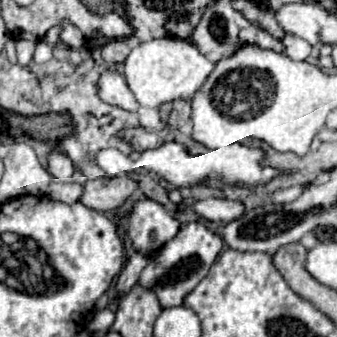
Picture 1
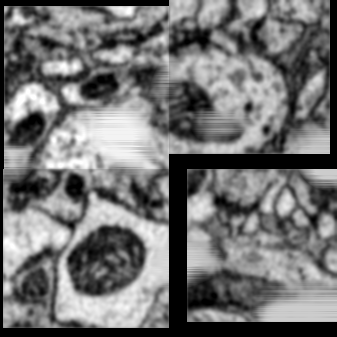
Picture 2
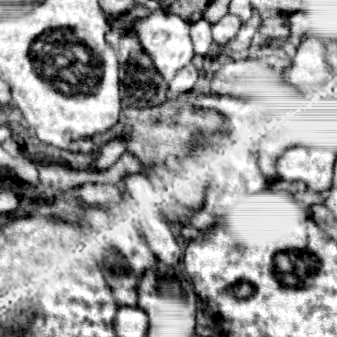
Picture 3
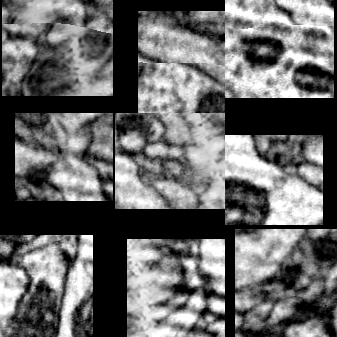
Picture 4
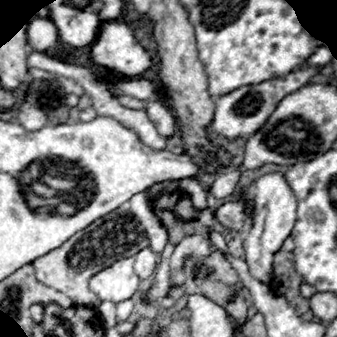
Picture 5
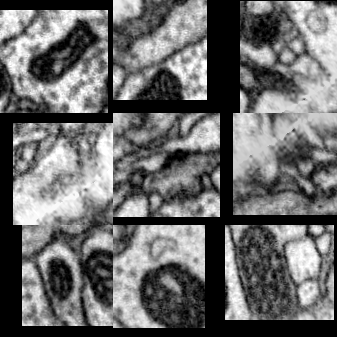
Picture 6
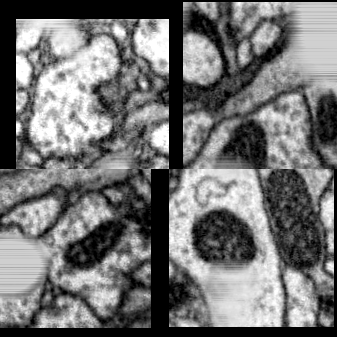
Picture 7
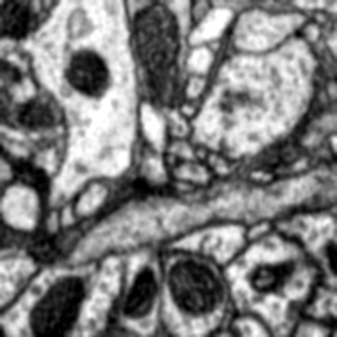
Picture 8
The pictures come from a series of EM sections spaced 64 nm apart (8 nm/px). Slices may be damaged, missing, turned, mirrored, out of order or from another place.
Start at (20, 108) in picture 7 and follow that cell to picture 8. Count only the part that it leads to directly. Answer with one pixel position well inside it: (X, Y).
(195, 87)

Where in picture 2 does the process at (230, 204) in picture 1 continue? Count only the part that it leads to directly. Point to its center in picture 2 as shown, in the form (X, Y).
(64, 69)

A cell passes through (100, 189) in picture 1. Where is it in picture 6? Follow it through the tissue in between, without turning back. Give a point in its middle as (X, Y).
(327, 179)

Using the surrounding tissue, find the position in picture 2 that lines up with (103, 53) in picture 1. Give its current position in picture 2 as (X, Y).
(316, 220)

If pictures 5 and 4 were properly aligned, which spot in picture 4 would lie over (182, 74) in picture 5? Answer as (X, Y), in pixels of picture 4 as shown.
(154, 35)

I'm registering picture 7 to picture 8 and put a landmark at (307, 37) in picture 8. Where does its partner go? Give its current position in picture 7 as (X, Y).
(118, 36)

